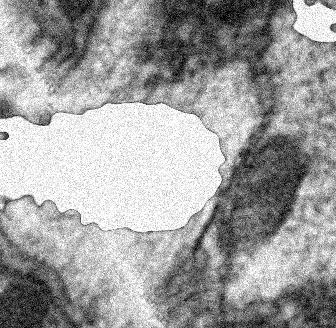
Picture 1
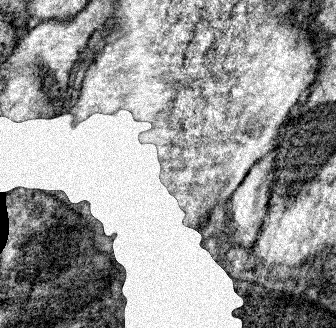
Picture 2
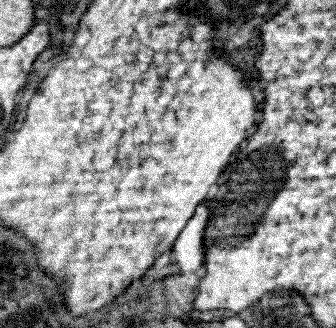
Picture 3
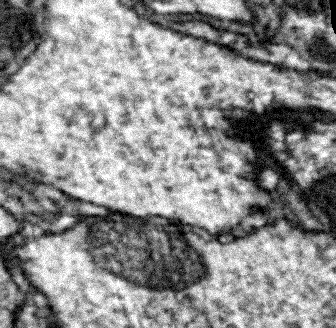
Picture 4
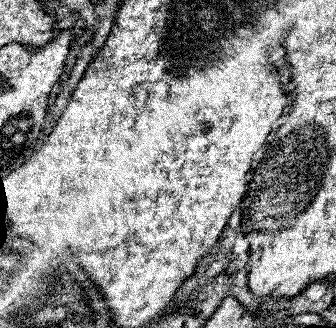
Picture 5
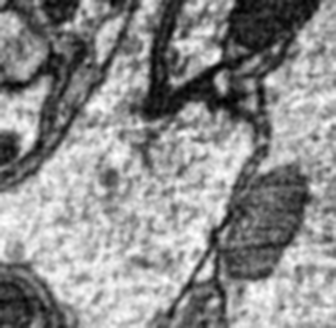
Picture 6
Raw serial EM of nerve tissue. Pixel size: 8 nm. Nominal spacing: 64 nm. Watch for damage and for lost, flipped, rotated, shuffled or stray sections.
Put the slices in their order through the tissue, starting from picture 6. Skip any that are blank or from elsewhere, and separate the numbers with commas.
6, 4, 5, 1, 3, 2

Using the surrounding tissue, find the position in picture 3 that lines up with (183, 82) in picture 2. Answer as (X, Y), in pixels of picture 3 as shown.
(129, 121)

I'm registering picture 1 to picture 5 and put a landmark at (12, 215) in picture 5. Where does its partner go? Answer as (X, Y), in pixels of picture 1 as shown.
(1, 247)

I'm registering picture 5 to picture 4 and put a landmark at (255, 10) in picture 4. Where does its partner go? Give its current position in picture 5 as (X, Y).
(52, 43)

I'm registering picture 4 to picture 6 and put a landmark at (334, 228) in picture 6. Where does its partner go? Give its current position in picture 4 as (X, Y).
(147, 319)

